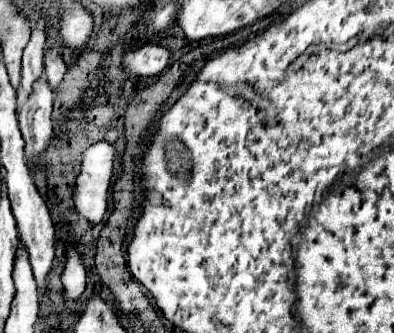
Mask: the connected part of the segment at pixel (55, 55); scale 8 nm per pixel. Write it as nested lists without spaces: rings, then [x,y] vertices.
[[[58,47],[46,49],[44,51],[44,75],[54,93],[58,91],[58,85],[62,83],[64,73],[66,73],[66,65],[62,61],[62,51]]]

